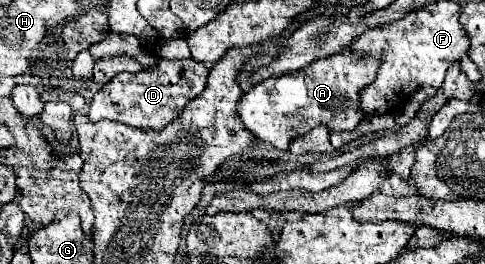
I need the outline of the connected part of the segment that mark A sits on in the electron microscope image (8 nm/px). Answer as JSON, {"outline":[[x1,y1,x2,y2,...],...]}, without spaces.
{"outline":[[352,51,318,59,300,71,270,77,254,85,238,101,238,115,250,133,282,151,288,151,292,139,306,135,316,125,326,125,330,133,352,131,364,119,358,95,374,83,382,63,382,59,360,57]]}

